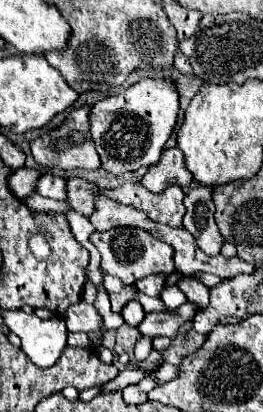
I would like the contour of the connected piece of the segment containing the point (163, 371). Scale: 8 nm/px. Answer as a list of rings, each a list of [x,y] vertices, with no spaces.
[[[162,364],[162,366],[158,366],[158,368],[154,370],[154,378],[156,378],[158,382],[172,380],[172,378],[176,378],[176,374],[178,374],[178,368],[172,366],[172,364]]]

